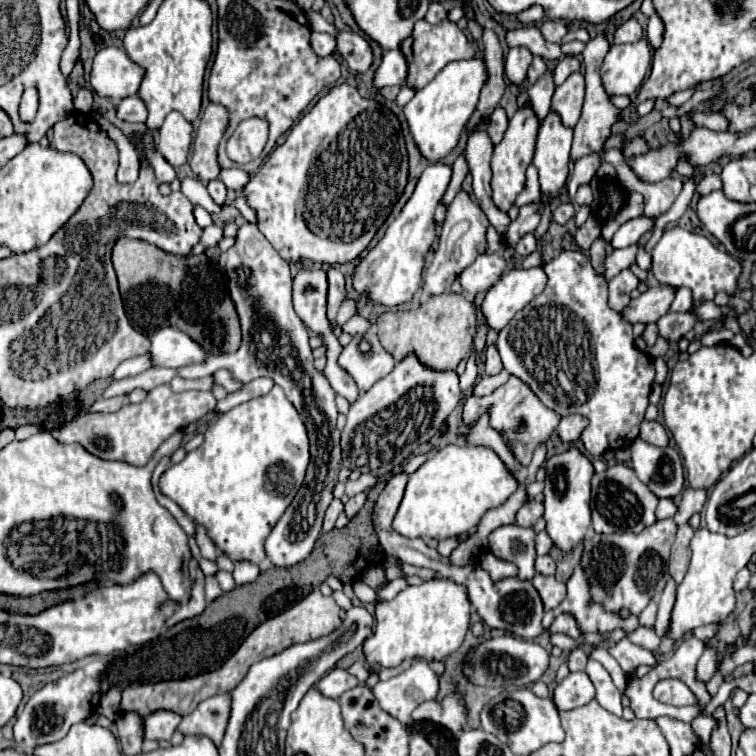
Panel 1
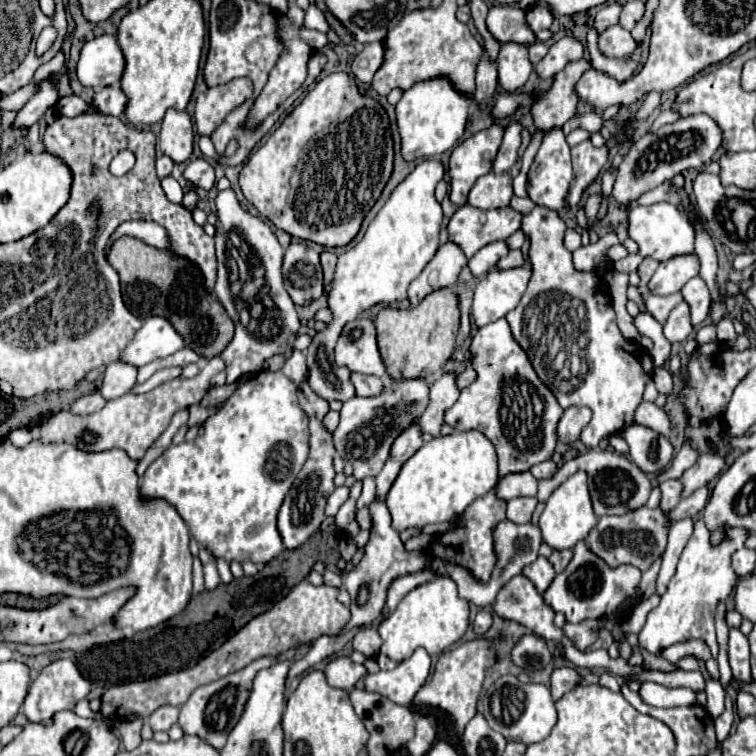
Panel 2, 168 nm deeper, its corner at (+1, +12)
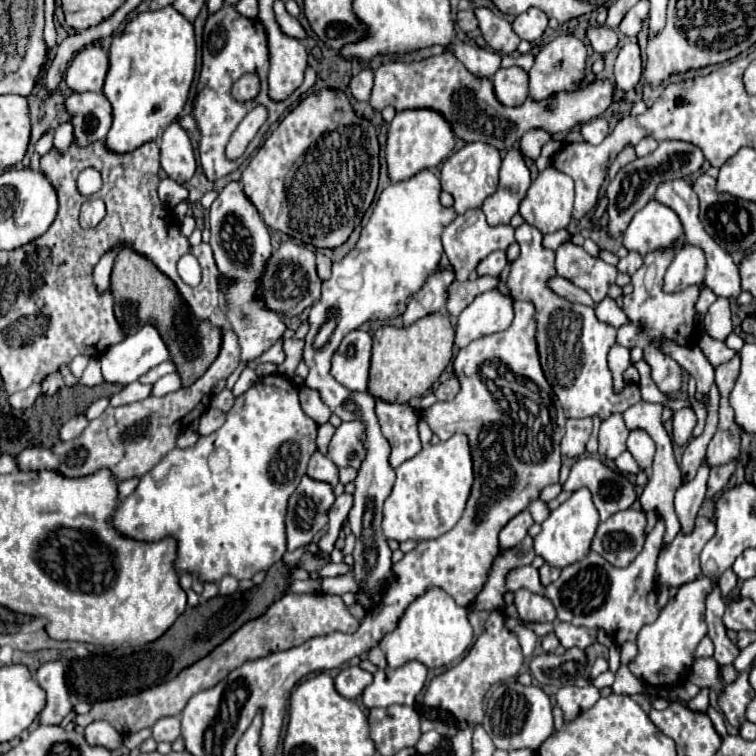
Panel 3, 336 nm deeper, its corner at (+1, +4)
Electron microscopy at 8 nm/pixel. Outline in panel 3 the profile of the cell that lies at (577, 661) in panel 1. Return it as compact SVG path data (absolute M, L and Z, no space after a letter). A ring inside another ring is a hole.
M556 622L554 632L564 648L580 648L586 650L596 642L596 628L578 628L566 622Z

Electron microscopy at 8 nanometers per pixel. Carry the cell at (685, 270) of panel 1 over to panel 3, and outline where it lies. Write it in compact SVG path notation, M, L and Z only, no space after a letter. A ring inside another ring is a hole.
M650 200L632 218L622 236L624 246L640 256L656 250L680 250L686 244L678 216L656 200Z

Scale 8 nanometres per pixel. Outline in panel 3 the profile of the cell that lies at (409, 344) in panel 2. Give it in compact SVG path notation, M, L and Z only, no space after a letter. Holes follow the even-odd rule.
M428 314L424 318L420 318L418 322L410 324L410 326L390 326L384 324L374 332L374 346L372 346L372 366L370 366L370 394L378 396L386 402L408 402L414 396L422 396L426 394L432 384L440 378L440 374L444 372L444 368L450 364L452 360L452 348L454 348L454 326L448 314Z

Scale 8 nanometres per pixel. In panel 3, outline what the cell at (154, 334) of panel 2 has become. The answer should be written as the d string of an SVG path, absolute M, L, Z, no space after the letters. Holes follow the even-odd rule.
M150 324L142 326L136 334L114 344L114 348L108 348L100 356L104 380L124 386L136 382L164 360L170 360L170 352L158 330Z

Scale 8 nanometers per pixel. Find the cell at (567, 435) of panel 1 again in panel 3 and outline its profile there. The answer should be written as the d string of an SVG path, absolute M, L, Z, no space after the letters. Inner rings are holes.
M570 418L566 422L566 434L562 438L562 454L570 458L578 458L584 454L586 442L592 434L592 418Z

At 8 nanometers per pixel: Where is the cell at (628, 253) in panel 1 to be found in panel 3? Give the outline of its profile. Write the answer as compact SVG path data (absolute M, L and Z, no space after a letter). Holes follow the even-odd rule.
M558 230L558 232L552 232L552 234L546 234L544 236L544 246L546 248L552 248L552 250L556 250L558 246L562 246L562 244L566 244L566 242L570 242L570 238L572 238L572 234L568 232L568 230Z

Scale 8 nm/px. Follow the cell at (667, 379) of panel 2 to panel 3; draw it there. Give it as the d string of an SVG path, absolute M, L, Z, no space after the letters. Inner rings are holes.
M692 408L676 410L672 416L672 438L676 440L676 444L684 446L690 440L694 426L696 426L696 414Z

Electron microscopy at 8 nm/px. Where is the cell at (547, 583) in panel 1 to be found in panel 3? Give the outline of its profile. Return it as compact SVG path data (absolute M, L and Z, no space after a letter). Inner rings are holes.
M522 566L522 568L516 568L514 572L510 572L506 578L506 588L510 592L526 588L536 594L542 594L542 590L544 590L540 576L538 576L538 570L534 566Z

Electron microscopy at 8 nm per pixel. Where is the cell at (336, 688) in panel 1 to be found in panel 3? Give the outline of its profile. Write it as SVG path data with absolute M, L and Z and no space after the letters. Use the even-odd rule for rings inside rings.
M348 666L344 670L340 670L340 674L334 678L336 690L344 696L344 698L358 698L362 694L362 690L372 682L372 674L362 670L360 666Z

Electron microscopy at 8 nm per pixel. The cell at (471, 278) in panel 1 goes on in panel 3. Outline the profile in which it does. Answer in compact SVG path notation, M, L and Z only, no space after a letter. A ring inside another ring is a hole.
M496 250L496 252L492 252L490 256L486 256L480 264L478 264L478 268L476 268L476 274L478 276L484 276L484 274L490 274L490 276L498 276L504 268L506 268L506 264L508 264L508 260L506 260L506 254L502 252L502 250Z

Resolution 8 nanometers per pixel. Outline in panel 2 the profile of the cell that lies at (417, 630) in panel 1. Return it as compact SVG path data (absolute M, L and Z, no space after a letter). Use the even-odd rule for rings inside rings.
M436 576L430 582L414 588L402 598L394 614L384 620L378 628L382 638L382 652L402 662L412 656L416 648L424 648L428 654L442 654L446 648L456 644L468 630L468 602L458 596L456 582L450 576Z

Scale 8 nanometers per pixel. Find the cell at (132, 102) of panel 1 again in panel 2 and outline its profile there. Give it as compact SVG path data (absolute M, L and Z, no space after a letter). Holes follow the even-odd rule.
M112 84L112 86L98 90L92 96L92 106L98 110L98 114L122 116L126 108L126 96L118 84Z

